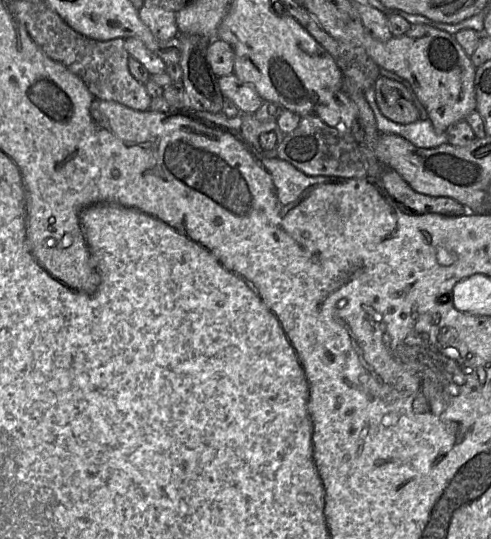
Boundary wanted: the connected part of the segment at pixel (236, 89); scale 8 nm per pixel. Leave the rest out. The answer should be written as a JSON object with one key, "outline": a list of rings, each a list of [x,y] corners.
{"outline":[[[234,74],[219,77],[218,84],[223,97],[231,100],[240,114],[254,114],[264,102],[250,84],[243,83]]]}

